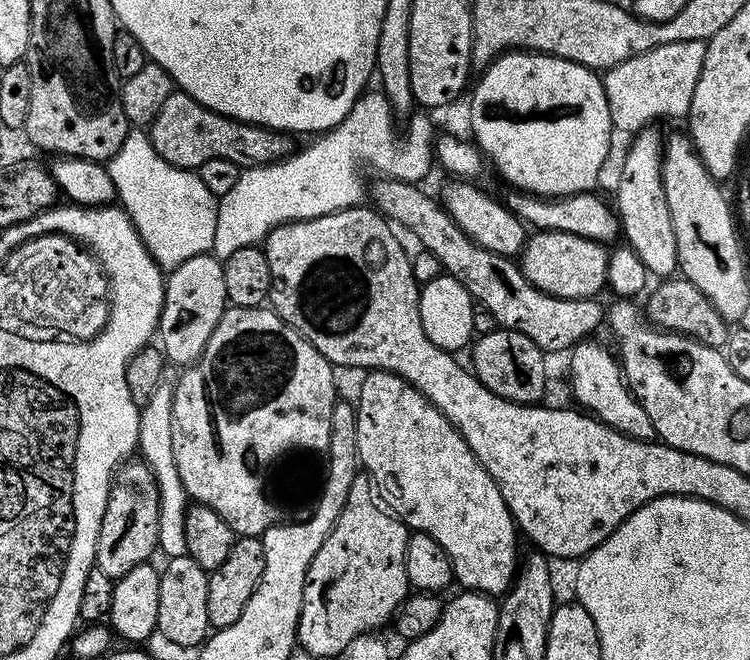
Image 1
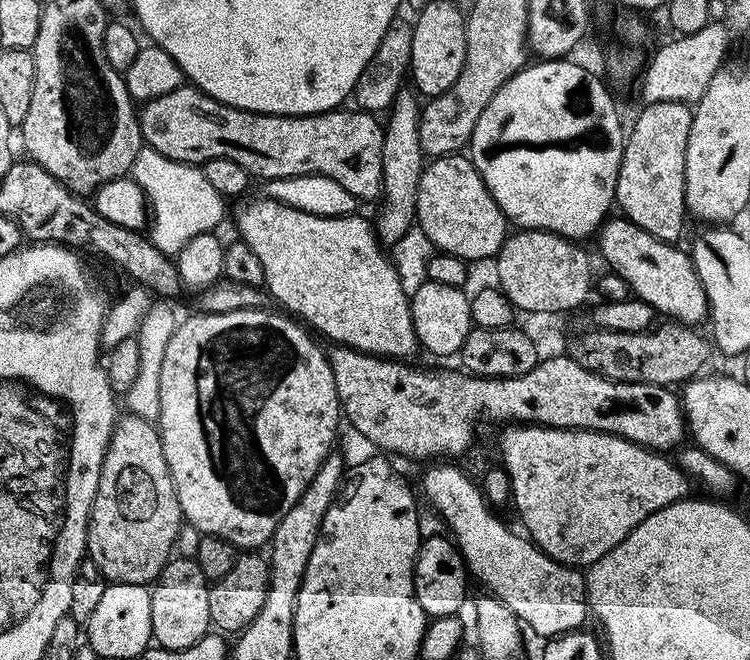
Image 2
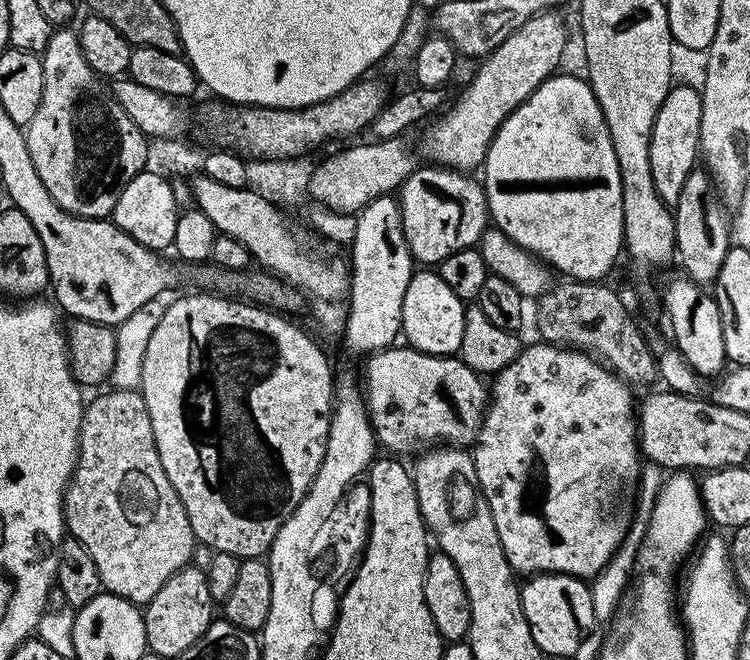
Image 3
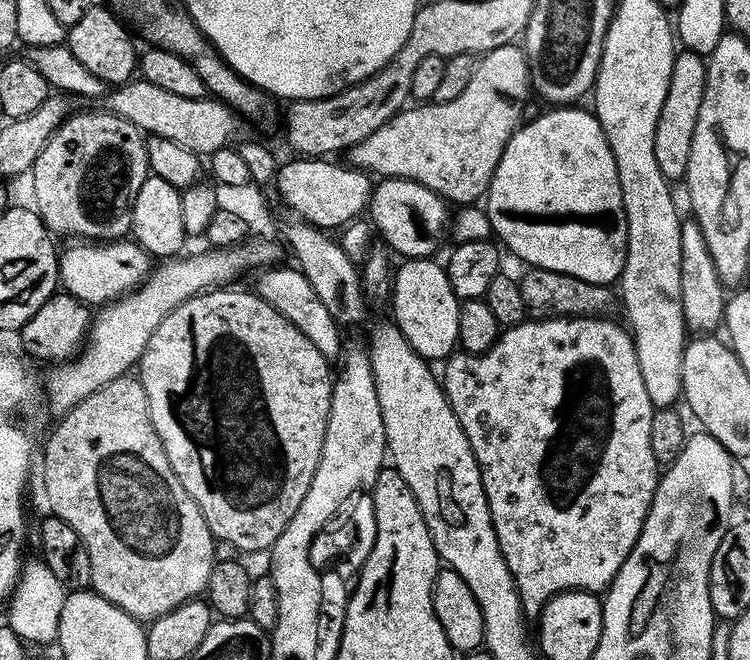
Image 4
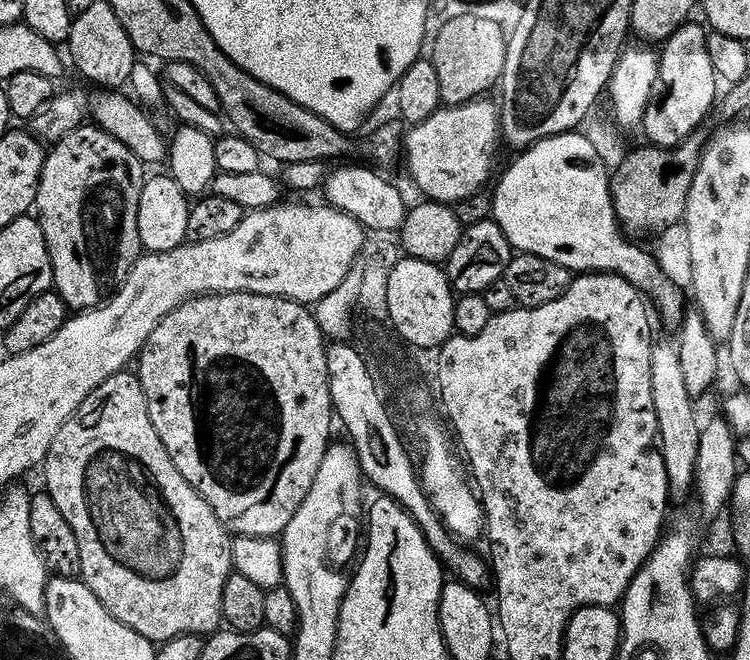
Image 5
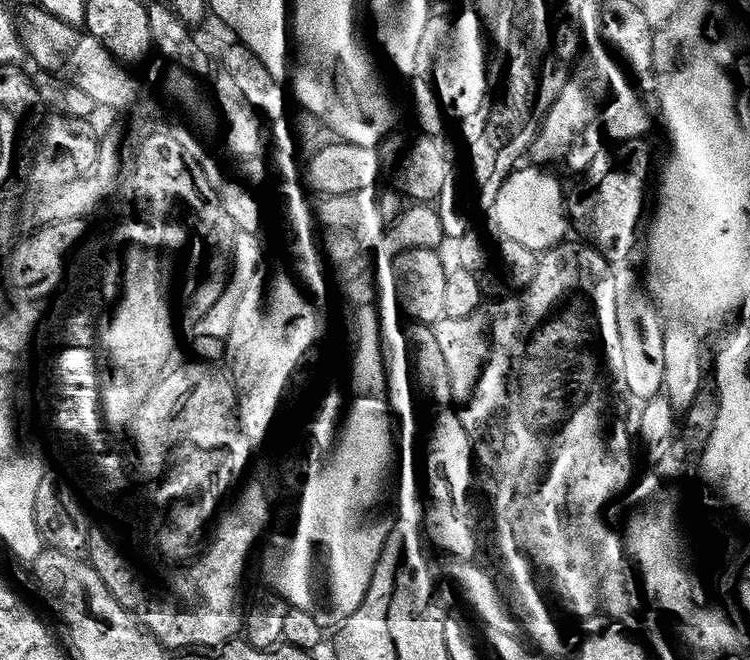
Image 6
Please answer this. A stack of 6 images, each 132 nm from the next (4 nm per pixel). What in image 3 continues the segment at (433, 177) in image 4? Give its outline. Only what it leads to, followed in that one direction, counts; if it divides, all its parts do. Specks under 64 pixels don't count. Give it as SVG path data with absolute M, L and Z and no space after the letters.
M556 10L537 13L479 61L474 78L463 85L464 93L457 98L452 109L437 115L423 129L424 137L418 143L418 152L423 159L424 156L428 159L425 161L441 168L455 168L465 174L471 173L471 168L479 169L483 165L490 142L505 118L559 69L556 67L568 44L568 28L558 13Z

